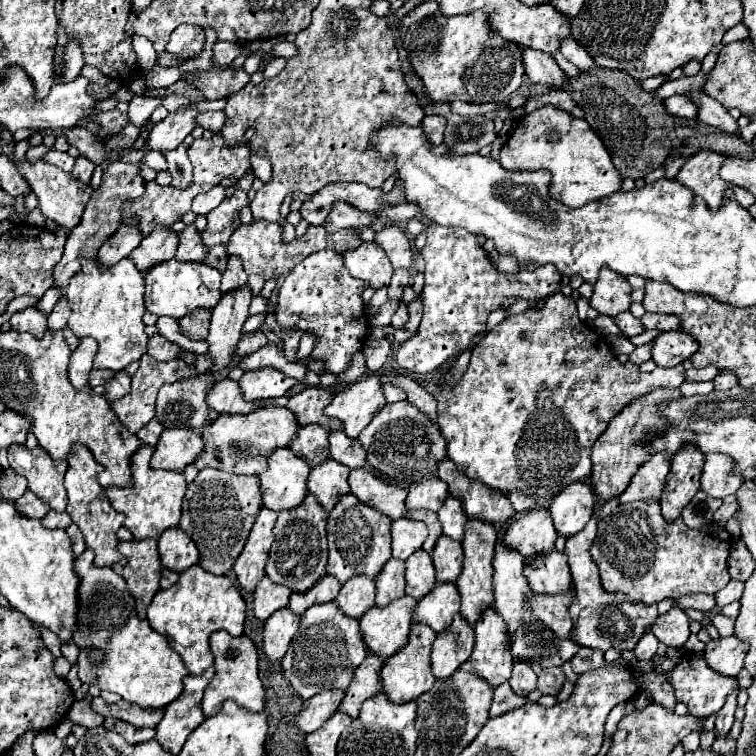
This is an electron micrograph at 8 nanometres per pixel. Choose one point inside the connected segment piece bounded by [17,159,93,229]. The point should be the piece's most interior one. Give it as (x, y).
(61, 198)

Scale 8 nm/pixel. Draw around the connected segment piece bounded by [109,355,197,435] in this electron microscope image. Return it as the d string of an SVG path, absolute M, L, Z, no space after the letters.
M143 355L137 373L131 377L131 391L125 397L121 397L121 399L117 399L117 401L113 401L109 405L115 411L115 415L119 417L119 421L123 425L127 425L127 429L133 435L137 435L139 429L145 427L155 417L155 399L157 399L157 391L161 389L161 385L175 383L175 381L181 381L181 379L189 379L189 377L195 377L195 375L197 375L195 367L189 367L181 359L171 359L171 361L161 363L161 361L153 359L151 355Z

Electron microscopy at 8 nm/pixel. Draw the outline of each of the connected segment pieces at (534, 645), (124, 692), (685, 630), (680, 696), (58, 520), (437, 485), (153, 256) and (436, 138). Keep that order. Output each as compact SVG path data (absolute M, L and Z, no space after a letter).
M501 541L497 543L495 559L493 559L493 567L495 567L495 575L493 575L495 603L493 603L493 607L495 607L497 615L501 615L503 621L507 623L511 655L513 655L515 661L539 663L543 669L559 667L565 661L569 661L579 651L579 647L571 639L557 637L547 625L543 625L539 619L535 619L535 615L529 607L529 601L527 601L531 589L529 589L527 579L523 575L523 565L525 565L525 559L519 553L513 553L511 549L505 549Z
M85 549L77 559L75 559L75 573L79 577L79 587L77 587L77 629L73 633L73 641L79 647L79 679L87 685L97 685L99 689L111 691L121 695L129 703L137 703L139 707L165 707L183 689L183 677L187 675L187 669L169 649L167 639L159 635L157 631L151 629L147 619L139 619L135 613L135 599L127 591L125 579L119 577L111 567L97 567L93 563L95 553L91 549Z
M673 607L669 613L657 617L651 631L667 647L683 647L689 639L689 621L681 607Z
M685 653L681 663L677 663L677 667L669 673L665 673L665 677L669 677L671 685L675 687L675 697L677 701L685 703L689 707L689 713L695 717L711 717L715 715L723 705L727 695L737 689L737 679L731 677L721 677L717 673L713 673L713 669L709 669L709 665L705 665L703 655L697 653Z
M49 511L49 513L45 515L45 519L43 519L43 525L45 525L47 529L53 529L53 527L57 527L57 529L67 529L71 523L73 523L71 517L69 517L67 513L59 513L59 511Z
M437 477L423 479L415 485L409 487L409 495L405 499L407 509L429 509L429 511L439 511L443 501L447 499L447 485L441 483Z
M157 229L157 233L143 237L143 241L139 243L137 249L133 249L129 259L137 265L141 273L145 273L157 263L173 259L175 251L177 251L177 233L171 229Z
M427 115L427 117L423 117L425 135L429 137L429 141L431 141L433 145L443 143L445 128L446 119L441 117L441 115Z

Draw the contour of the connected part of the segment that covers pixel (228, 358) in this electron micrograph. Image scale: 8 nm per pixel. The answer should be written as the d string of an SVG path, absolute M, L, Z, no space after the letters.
M249 287L237 289L237 293L227 293L221 297L217 309L211 315L211 327L207 335L207 355L213 361L211 373L217 373L233 363L237 343L243 335L241 327L249 317L251 291Z

